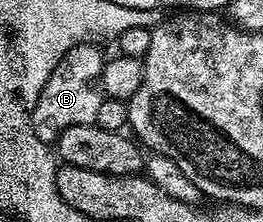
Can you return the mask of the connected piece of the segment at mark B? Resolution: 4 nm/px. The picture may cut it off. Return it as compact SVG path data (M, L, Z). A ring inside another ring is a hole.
M94 44L73 46L62 57L60 64L56 64L52 76L48 76L34 105L34 111L30 114L30 122L40 141L54 144L68 128L94 125L96 111L100 109L103 100L98 85L102 77L104 54L98 49Z

